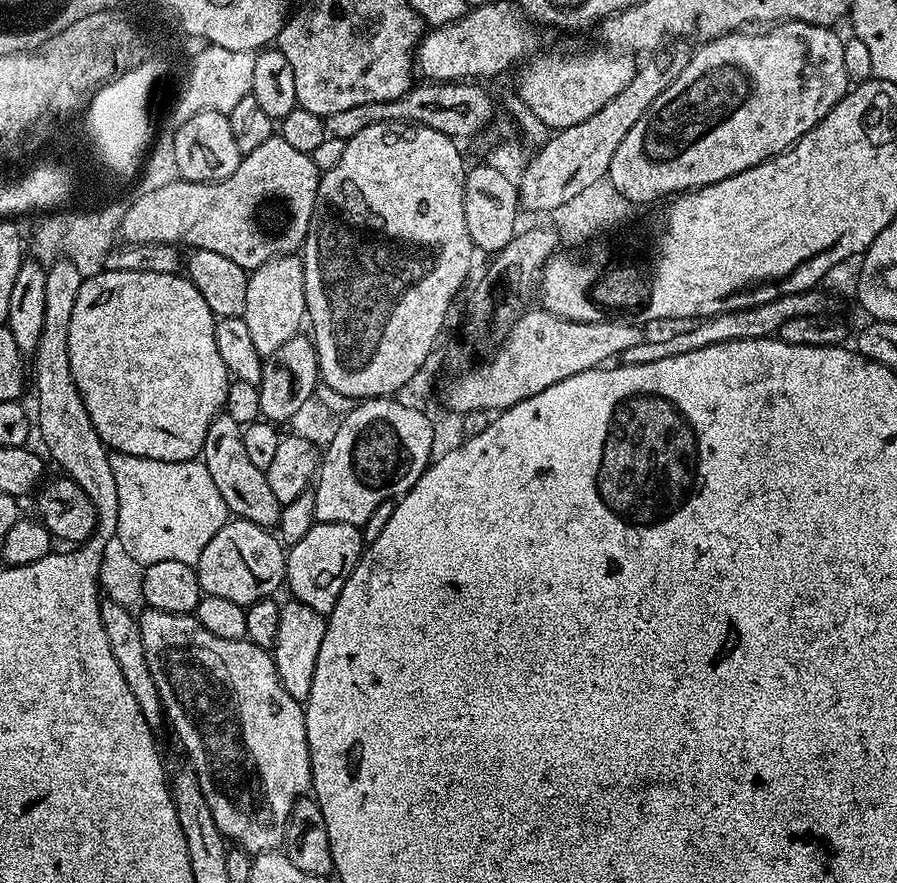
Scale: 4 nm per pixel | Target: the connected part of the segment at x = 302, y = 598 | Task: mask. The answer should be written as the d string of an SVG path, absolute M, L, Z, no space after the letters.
M317 522L310 526L310 531L286 552L286 588L292 591L291 599L310 606L310 610L332 612L338 594L342 594L342 586L354 574L354 566L358 566L365 547L363 531L355 524Z

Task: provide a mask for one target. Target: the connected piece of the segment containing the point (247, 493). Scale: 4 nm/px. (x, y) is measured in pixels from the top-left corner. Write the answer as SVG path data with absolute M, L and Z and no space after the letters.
M221 412L212 420L210 429L206 432L206 442L203 443L200 458L210 471L210 478L213 479L214 486L218 487L218 492L226 502L231 515L252 521L256 525L275 527L279 523L283 505L280 505L278 498L271 491L264 469L256 466L247 457L246 446L242 443L242 434L243 427L230 415Z

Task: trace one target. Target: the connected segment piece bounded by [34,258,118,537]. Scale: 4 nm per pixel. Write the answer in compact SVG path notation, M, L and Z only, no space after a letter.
M67 258L55 260L47 265L46 278L46 312L43 315L42 334L34 353L36 359L36 412L34 408L34 424L40 428L40 436L44 439L43 451L61 468L63 475L73 480L94 502L96 511L96 530L99 536L116 535L118 526L118 485L114 482L114 470L110 470L110 452L98 438L98 430L94 430L94 422L90 422L90 414L86 414L86 406L78 394L78 386L74 382L74 374L70 374L70 317L74 314L74 301L78 299L78 290L84 285L85 276L78 266Z

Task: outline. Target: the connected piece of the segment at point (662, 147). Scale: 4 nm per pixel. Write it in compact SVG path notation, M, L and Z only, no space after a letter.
M786 20L767 30L727 32L725 36L701 43L693 51L686 70L630 126L630 134L614 150L607 177L613 180L618 193L643 206L663 196L672 198L722 182L722 178L750 170L779 152L788 151L834 110L850 87L846 66L842 66L844 40L834 33L832 28Z

